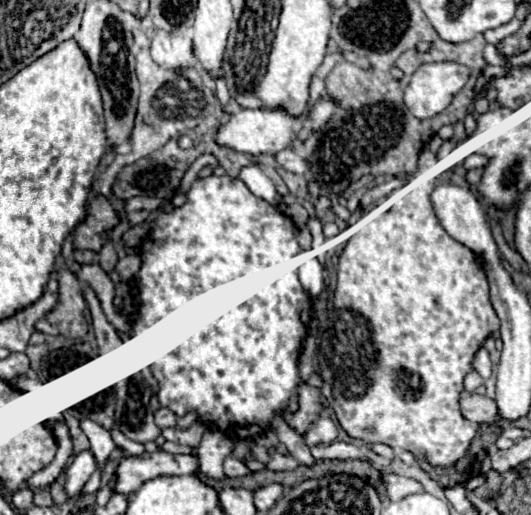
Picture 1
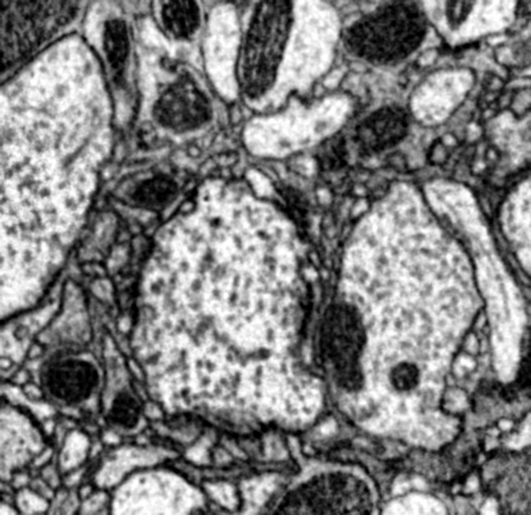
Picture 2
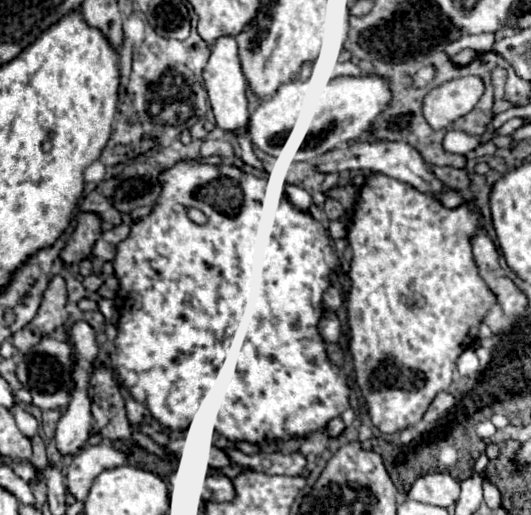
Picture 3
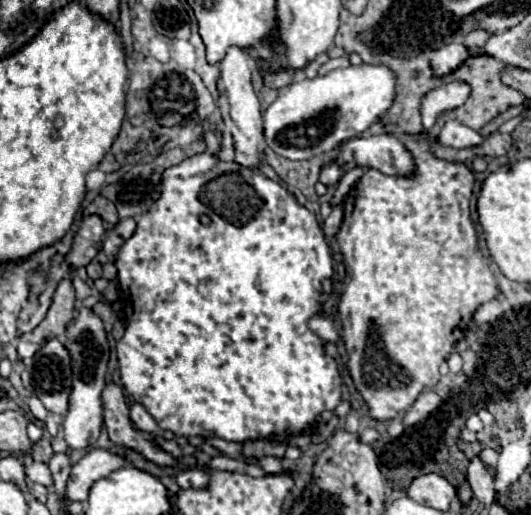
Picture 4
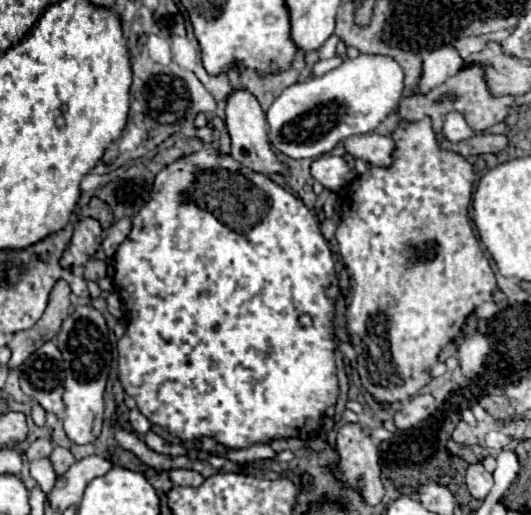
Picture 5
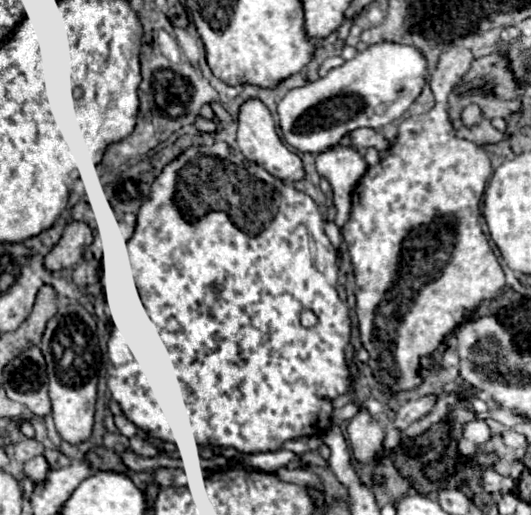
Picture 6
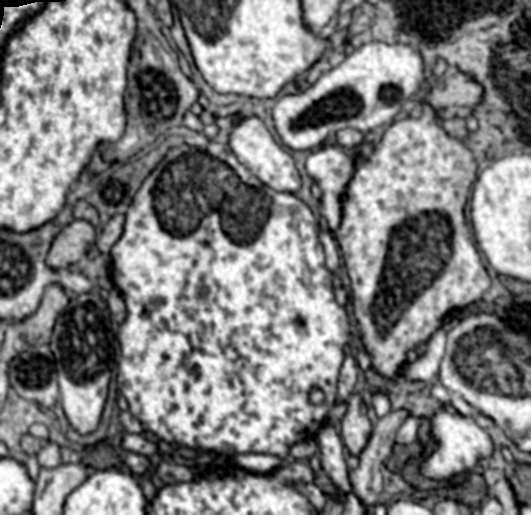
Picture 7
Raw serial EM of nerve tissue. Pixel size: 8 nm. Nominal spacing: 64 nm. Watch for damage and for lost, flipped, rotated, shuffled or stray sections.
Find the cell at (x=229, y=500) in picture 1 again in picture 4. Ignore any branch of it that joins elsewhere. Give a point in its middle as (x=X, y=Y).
(x=189, y=479)

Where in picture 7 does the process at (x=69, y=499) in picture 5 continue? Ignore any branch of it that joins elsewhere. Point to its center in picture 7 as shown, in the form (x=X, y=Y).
(x=54, y=487)

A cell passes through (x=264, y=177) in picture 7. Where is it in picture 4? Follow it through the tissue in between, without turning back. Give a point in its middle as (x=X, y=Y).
(x=242, y=114)

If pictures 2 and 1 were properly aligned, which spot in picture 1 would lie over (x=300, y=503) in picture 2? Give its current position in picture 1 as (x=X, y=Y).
(x=303, y=508)

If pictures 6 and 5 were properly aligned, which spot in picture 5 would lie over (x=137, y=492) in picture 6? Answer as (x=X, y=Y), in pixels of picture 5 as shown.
(x=144, y=490)

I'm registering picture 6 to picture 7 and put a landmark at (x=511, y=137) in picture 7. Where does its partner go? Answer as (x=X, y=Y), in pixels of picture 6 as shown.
(x=527, y=131)

